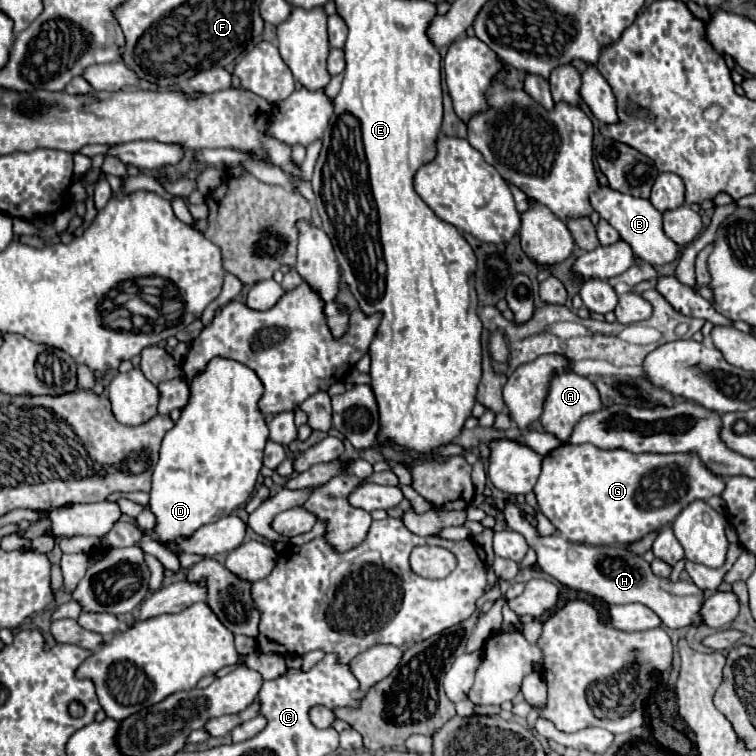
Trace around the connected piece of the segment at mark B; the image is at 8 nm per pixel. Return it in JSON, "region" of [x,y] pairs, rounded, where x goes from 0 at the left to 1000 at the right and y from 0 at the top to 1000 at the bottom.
{"region":[[[792,246],[779,259],[779,267],[782,267],[782,275],[792,283],[792,288],[800,291],[803,296],[808,296],[819,307],[819,315],[827,317],[837,328],[837,336],[845,339],[848,344],[853,344],[864,352],[874,352],[874,349],[888,347],[896,339],[898,325],[880,312],[877,299],[874,299],[874,280],[866,278],[858,265],[827,259],[824,254],[816,254],[806,246]]]}

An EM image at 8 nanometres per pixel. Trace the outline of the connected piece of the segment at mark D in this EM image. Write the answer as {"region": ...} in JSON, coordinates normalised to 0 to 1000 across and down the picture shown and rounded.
{"region":[[[282,474],[274,481],[271,492],[255,500],[250,513],[250,534],[239,542],[237,558],[231,558],[231,563],[216,579],[210,611],[202,622],[202,646],[197,651],[197,675],[205,683],[202,704],[213,720],[255,709],[261,698],[287,690],[290,685],[303,683],[308,675],[321,669],[337,648],[337,638],[348,616],[348,593],[356,577],[351,553],[340,540],[340,529],[348,521],[348,511],[332,487],[311,476]]]}

